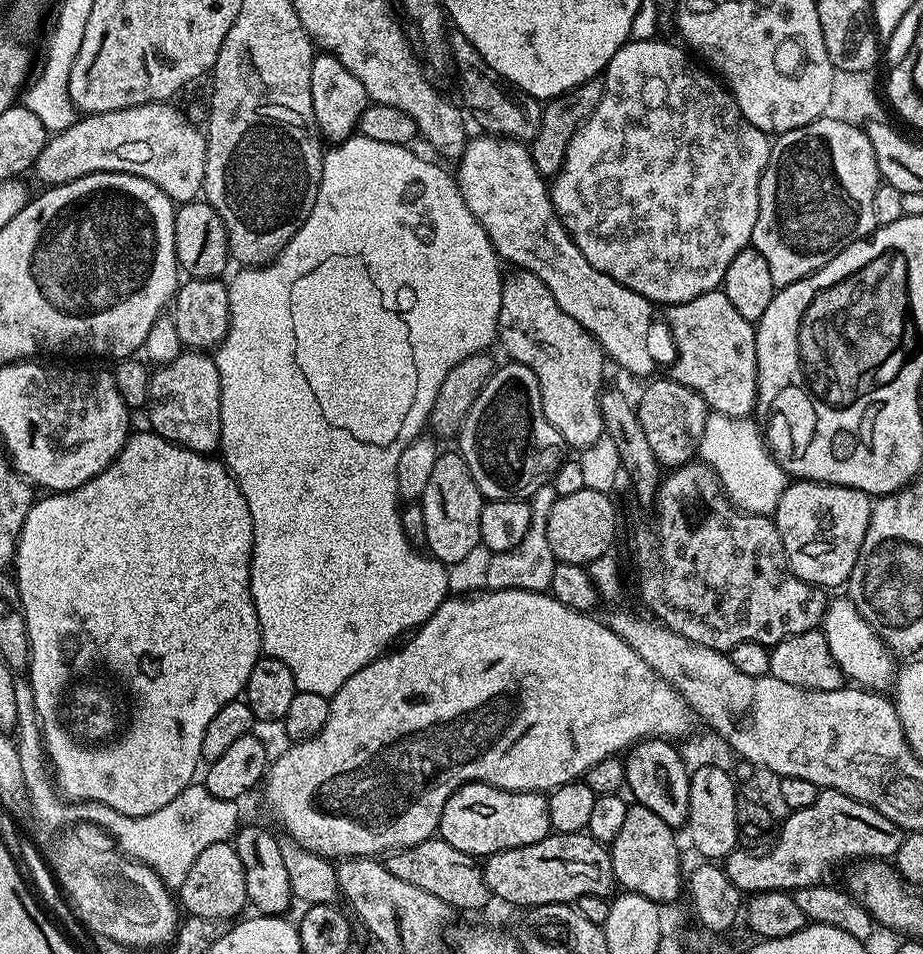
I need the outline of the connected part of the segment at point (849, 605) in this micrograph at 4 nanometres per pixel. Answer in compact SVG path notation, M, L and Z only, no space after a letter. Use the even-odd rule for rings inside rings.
M841 598L827 601L822 631L830 646L830 654L834 654L834 662L838 662L845 677L853 685L869 690L888 690L893 687L898 671L898 664L892 661L895 660L894 653L882 642L880 635L860 617L852 600Z

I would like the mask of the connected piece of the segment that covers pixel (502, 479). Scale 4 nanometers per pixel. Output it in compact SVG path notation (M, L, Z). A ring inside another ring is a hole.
M515 362L507 363L501 363L497 367L486 386L482 386L478 398L474 398L474 406L470 406L464 425L458 433L458 451L466 462L478 490L485 498L531 501L533 494L553 479L566 460L566 445L558 430L550 426L542 410L542 390L538 386L538 378L534 378L534 370Z

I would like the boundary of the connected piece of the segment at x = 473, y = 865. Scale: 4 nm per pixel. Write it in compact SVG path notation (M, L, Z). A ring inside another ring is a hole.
M423 840L409 848L393 851L386 863L394 878L402 878L402 882L410 882L410 886L418 886L418 890L430 890L430 894L434 894L434 898L442 898L449 909L480 908L490 900L484 870L477 857L462 850L454 850L454 846L450 846L450 842L445 840Z

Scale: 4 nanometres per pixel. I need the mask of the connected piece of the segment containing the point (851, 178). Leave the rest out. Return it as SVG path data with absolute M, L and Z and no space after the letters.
M821 118L810 122L807 126L798 126L798 130L781 132L772 140L772 153L768 159L766 170L760 175L760 189L758 190L758 222L754 222L754 234L751 247L766 258L766 266L770 266L770 278L774 278L777 289L785 288L787 284L798 282L806 278L814 270L818 270L826 262L834 258L846 246L850 246L856 240L863 240L865 236L872 235L878 225L874 218L874 192L882 183L878 162L874 158L874 146L870 146L870 138L863 127Z

